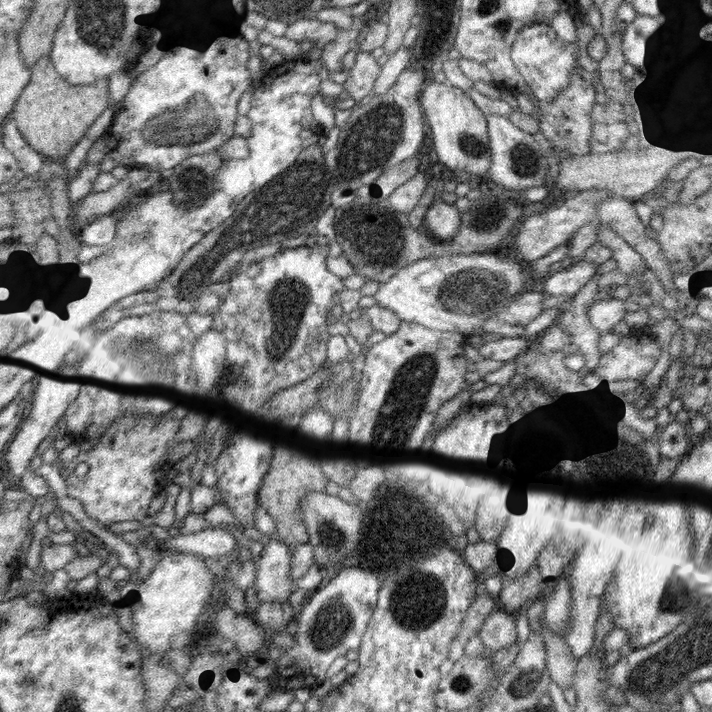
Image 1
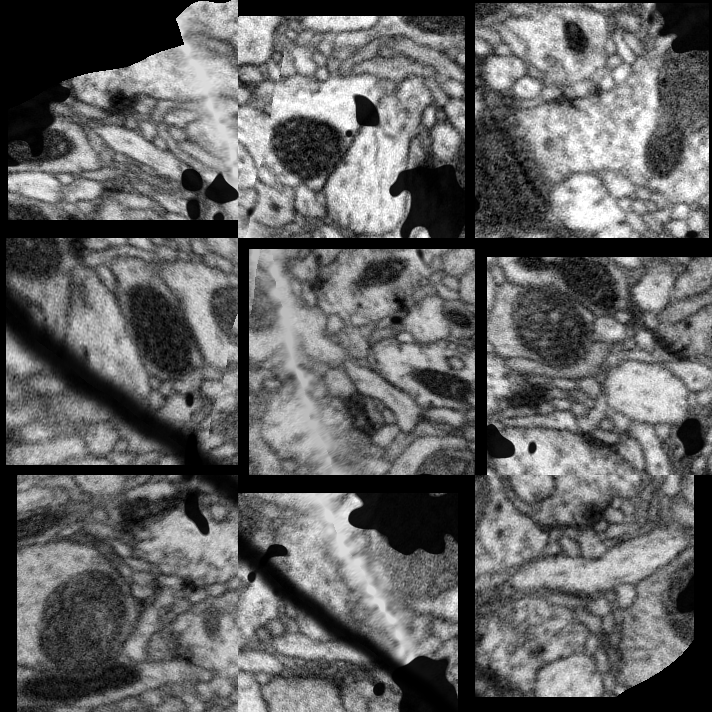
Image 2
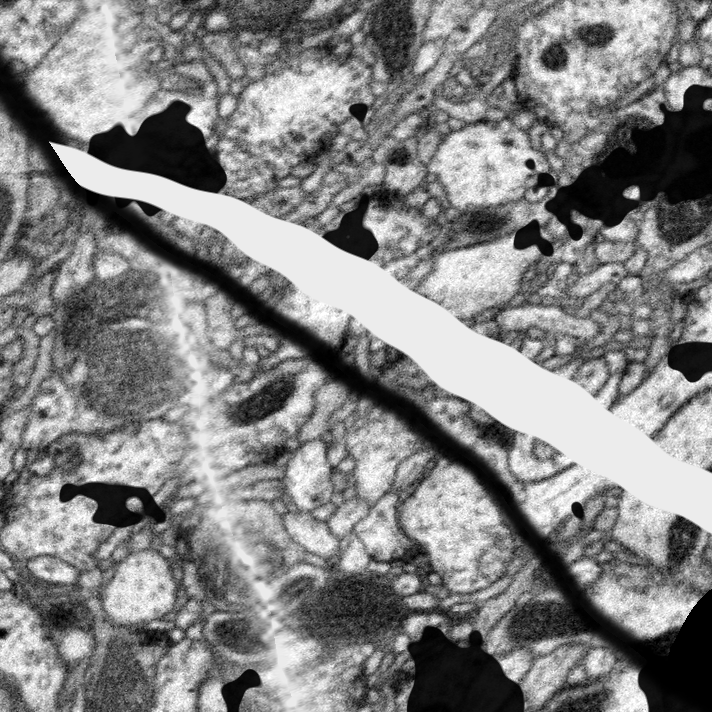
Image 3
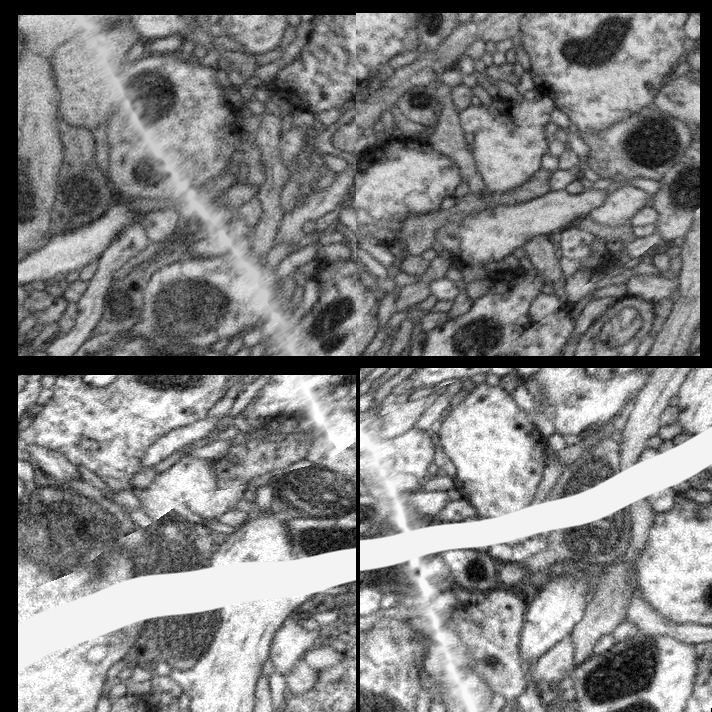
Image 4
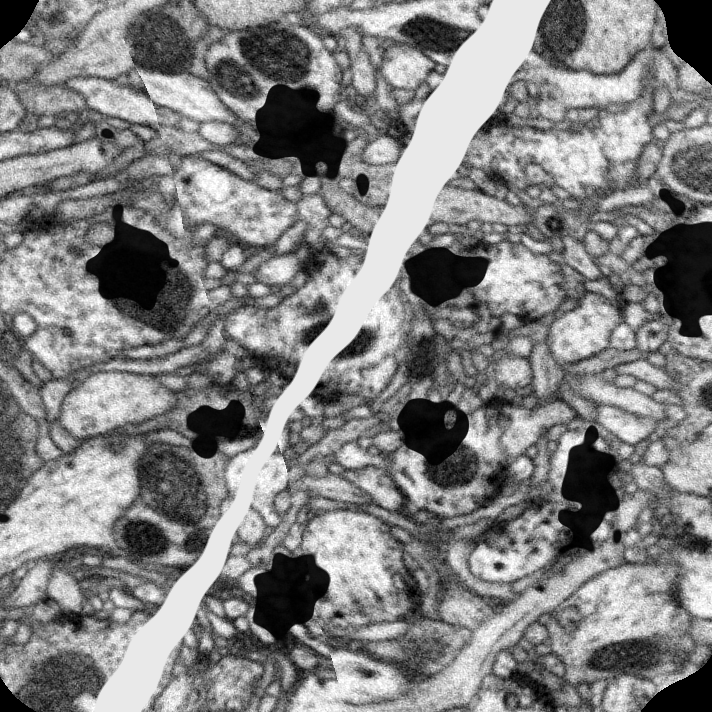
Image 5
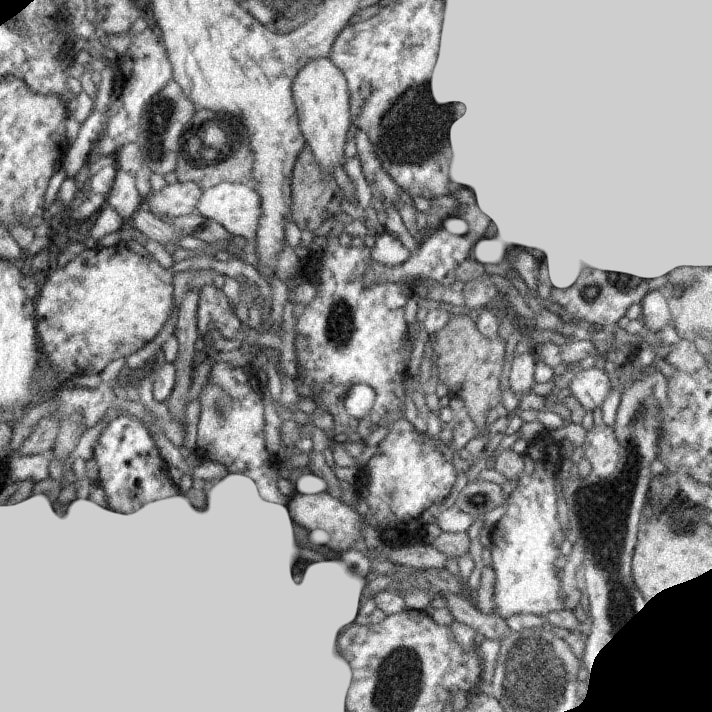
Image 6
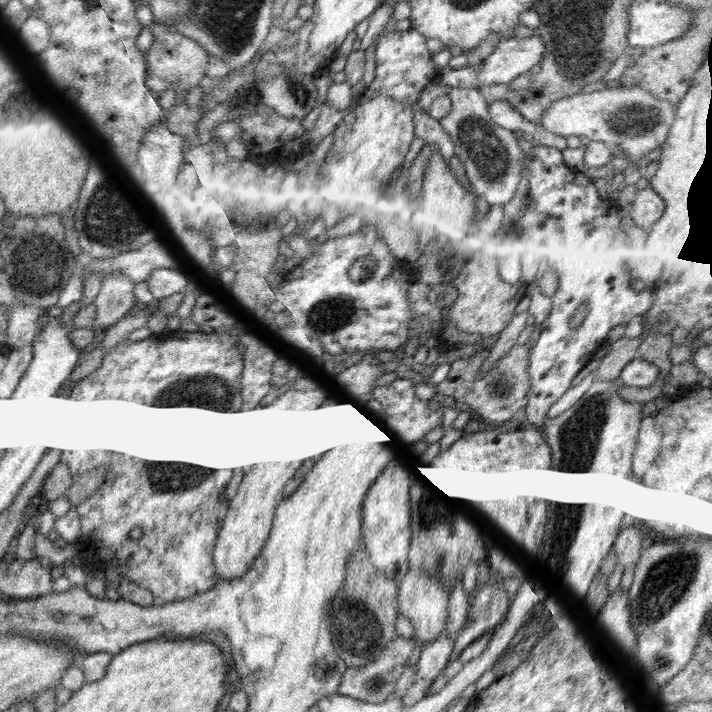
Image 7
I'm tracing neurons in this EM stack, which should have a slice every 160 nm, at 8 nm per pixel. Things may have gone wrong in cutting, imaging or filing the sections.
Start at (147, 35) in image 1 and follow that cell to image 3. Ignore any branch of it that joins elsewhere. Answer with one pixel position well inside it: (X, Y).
(73, 83)

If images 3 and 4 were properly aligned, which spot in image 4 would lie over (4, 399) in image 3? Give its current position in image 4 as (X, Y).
(47, 331)

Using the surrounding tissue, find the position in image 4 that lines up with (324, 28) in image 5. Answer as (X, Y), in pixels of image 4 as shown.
(171, 42)

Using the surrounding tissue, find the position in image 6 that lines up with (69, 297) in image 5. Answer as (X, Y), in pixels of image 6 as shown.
(419, 55)

